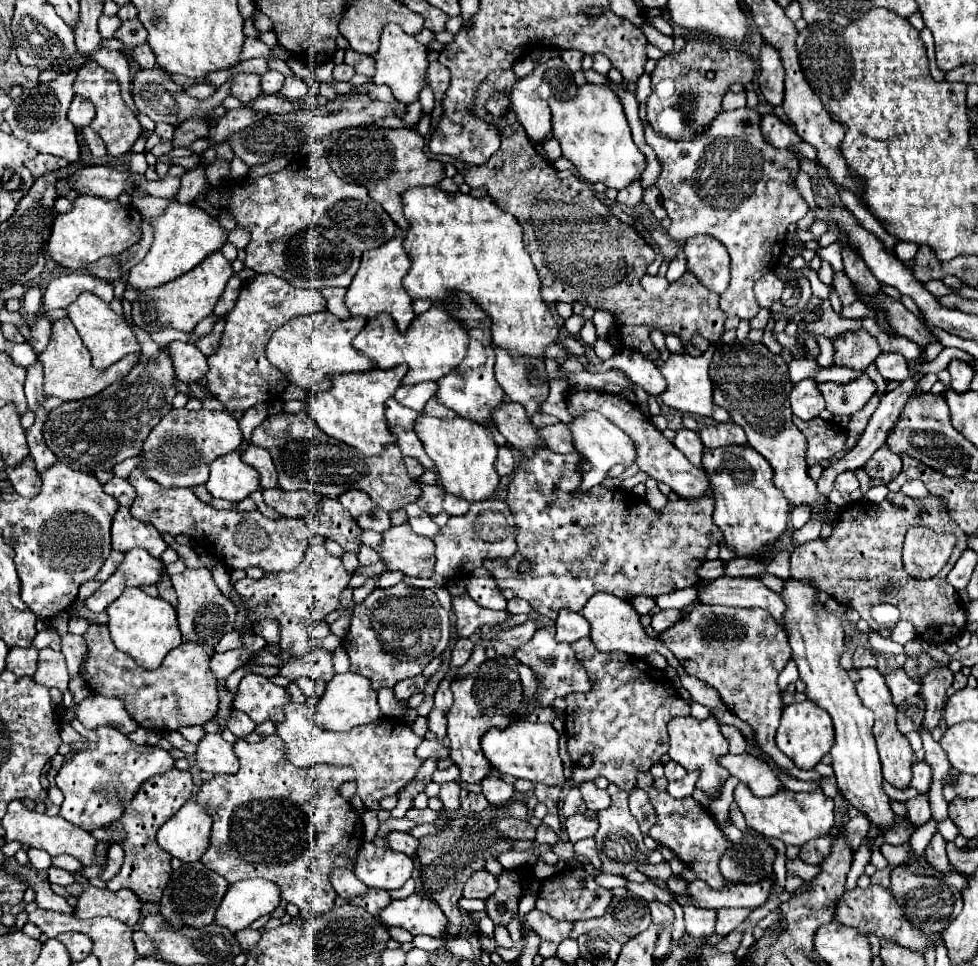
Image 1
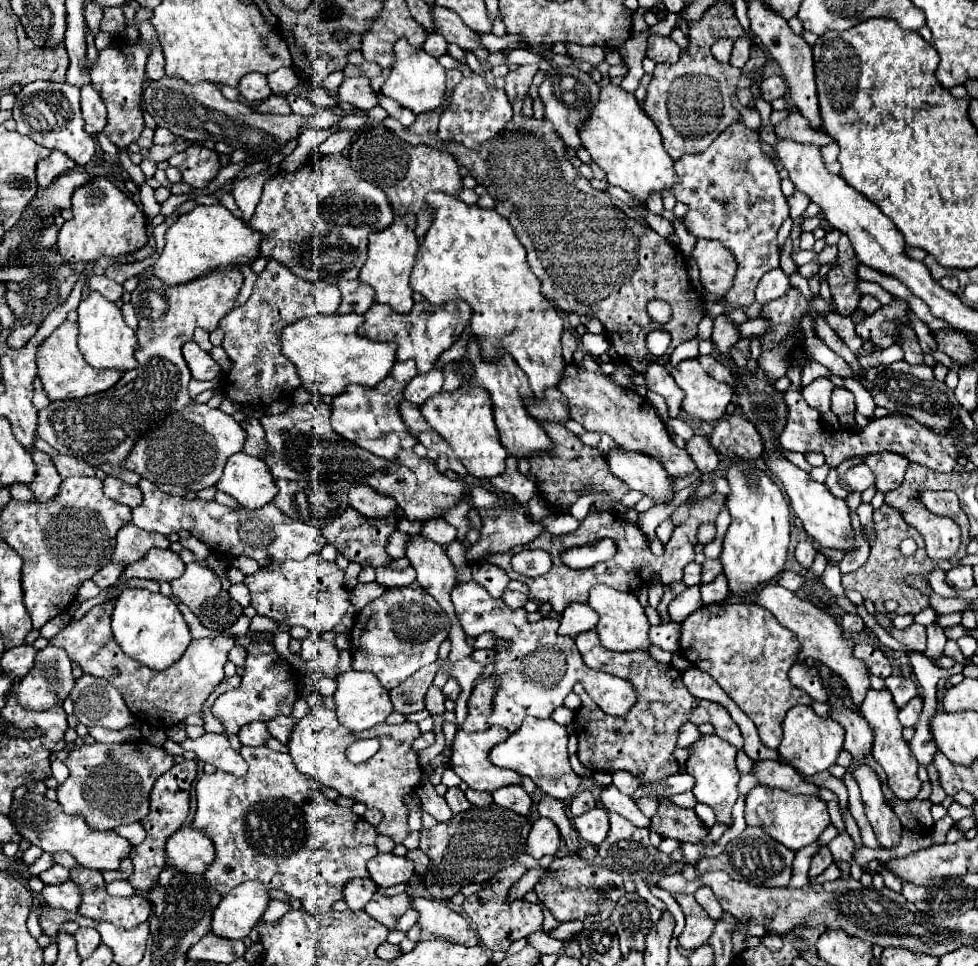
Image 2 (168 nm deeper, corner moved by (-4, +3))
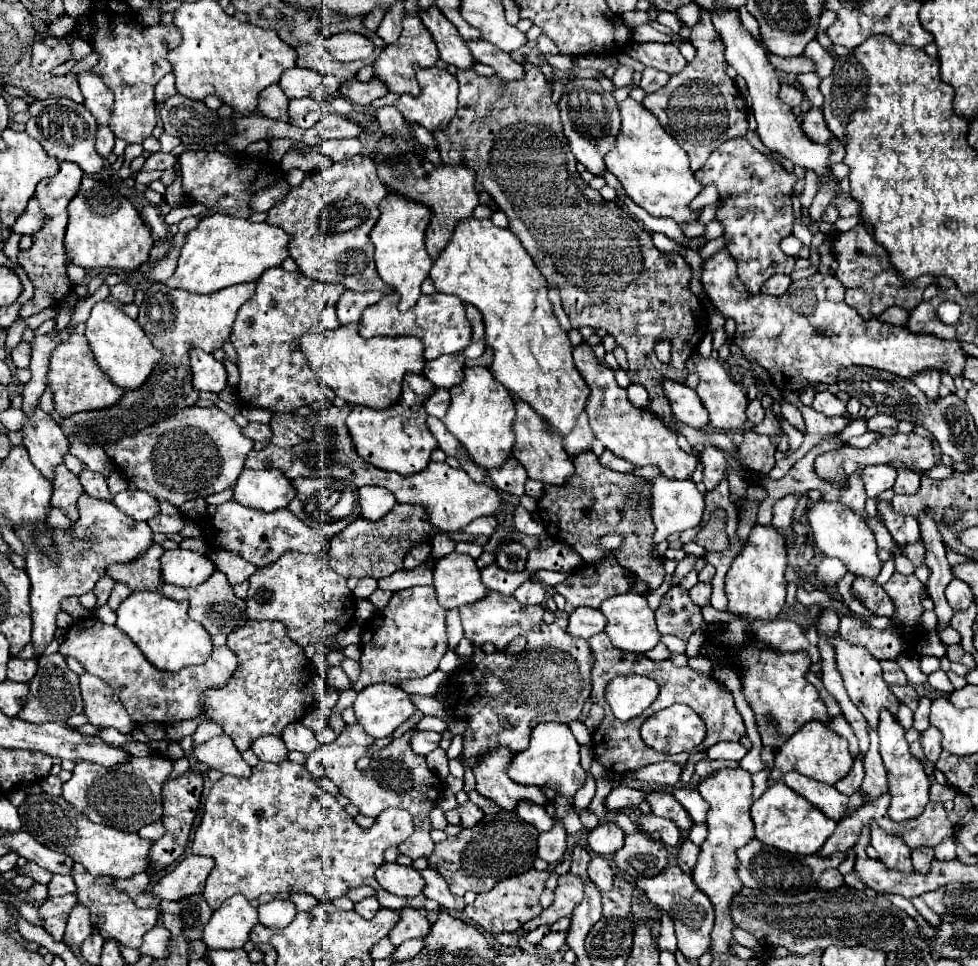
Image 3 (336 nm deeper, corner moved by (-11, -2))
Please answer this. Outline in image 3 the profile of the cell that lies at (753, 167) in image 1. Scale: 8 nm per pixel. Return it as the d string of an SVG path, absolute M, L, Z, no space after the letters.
M732 138L710 154L706 164L696 172L704 184L716 184L720 192L720 208L716 220L724 224L728 236L728 252L738 262L738 276L750 294L758 294L762 284L774 274L790 274L794 258L780 250L780 240L792 234L794 212L792 192L796 174L780 162L758 152L746 138Z

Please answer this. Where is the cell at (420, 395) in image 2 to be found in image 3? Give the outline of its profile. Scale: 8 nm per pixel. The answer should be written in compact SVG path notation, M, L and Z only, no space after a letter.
M436 390L428 400L426 400L426 412L430 416L436 416L442 420L444 412L448 410L448 402L450 402L450 392L448 390Z

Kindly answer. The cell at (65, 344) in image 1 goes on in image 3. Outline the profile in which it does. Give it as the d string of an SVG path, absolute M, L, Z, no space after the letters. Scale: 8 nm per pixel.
M74 332L68 342L58 344L50 356L50 372L48 372L48 386L54 392L54 404L56 410L62 416L88 412L88 410L104 410L114 406L122 396L124 390L112 384L112 380L100 370L98 362L94 360L94 354L88 346L86 336Z

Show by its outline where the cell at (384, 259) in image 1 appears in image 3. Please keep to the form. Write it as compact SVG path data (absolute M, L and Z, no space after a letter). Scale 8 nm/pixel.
M388 190L384 202L380 204L380 218L376 220L376 226L372 228L370 240L376 246L376 270L380 278L394 286L394 292L400 294L400 306L398 310L410 310L416 300L420 298L420 284L424 278L428 278L428 272L432 268L432 260L426 252L424 234L428 228L432 214L428 206L412 202L404 198L402 194L394 194L394 190Z

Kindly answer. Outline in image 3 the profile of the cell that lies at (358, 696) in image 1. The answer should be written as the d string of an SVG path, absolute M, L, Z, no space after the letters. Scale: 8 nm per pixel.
M386 682L386 684L372 684L372 686L366 686L364 690L360 690L358 698L354 702L354 712L356 712L358 724L366 730L366 734L370 734L374 738L384 738L384 736L392 736L392 732L400 724L404 724L410 716L414 716L416 706L410 702L410 696L406 692L402 692L400 688Z

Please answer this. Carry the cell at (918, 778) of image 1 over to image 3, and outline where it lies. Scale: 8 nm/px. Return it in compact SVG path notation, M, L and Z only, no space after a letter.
M930 726L926 732L922 732L922 748L924 748L924 754L930 762L936 762L940 752L942 752L942 746L940 746L940 730L936 730L934 726Z

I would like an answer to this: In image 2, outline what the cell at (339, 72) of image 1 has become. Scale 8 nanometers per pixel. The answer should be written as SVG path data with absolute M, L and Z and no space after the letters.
M347 77L339 87L339 101L347 101L359 109L371 109L377 105L375 91L369 87L367 77Z

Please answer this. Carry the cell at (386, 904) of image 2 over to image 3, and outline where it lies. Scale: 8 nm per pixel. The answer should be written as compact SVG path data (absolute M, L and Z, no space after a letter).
M410 906L400 910L400 922L394 926L388 938L394 946L400 946L404 940L424 940L430 932L430 922Z

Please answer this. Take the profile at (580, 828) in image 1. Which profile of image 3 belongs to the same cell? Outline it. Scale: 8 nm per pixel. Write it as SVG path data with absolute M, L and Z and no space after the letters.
M602 824L588 832L588 846L594 854L612 856L624 846L624 832L618 824Z

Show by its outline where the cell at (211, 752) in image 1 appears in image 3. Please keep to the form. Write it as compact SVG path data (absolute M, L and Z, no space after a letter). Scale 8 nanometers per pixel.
M222 734L222 736L216 736L212 738L210 742L206 744L200 744L194 748L194 756L208 764L210 768L214 770L220 770L222 774L232 774L232 776L238 776L238 778L248 778L250 774L250 766L242 760L242 754L236 750L234 742Z

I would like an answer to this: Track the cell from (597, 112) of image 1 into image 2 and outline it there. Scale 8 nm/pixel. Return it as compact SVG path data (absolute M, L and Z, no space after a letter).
M605 85L601 89L595 109L579 125L579 137L591 159L607 173L607 181L629 191L639 201L645 201L651 191L661 191L677 183L673 159L663 149L655 123L639 109L635 97L617 85Z

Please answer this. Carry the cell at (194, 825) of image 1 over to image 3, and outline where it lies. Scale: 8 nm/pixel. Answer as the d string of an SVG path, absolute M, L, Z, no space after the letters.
M188 856L152 888L152 894L160 900L174 902L180 898L188 898L192 894L200 894L212 868L214 868L212 858Z

